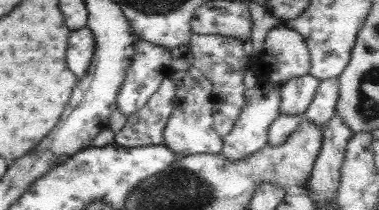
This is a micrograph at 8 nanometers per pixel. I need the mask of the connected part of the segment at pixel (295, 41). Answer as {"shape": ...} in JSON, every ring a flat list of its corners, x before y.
{"shape":[[284,23,267,33,256,59,257,67,267,77,271,89,280,88,293,77,307,75,311,65,305,38]]}

